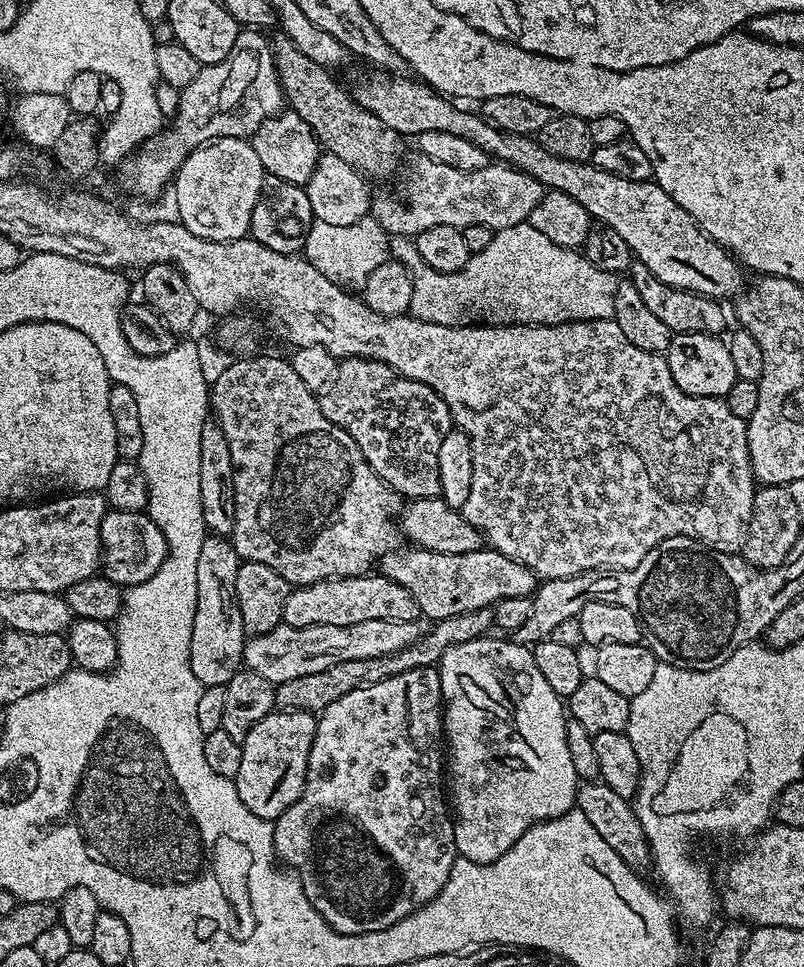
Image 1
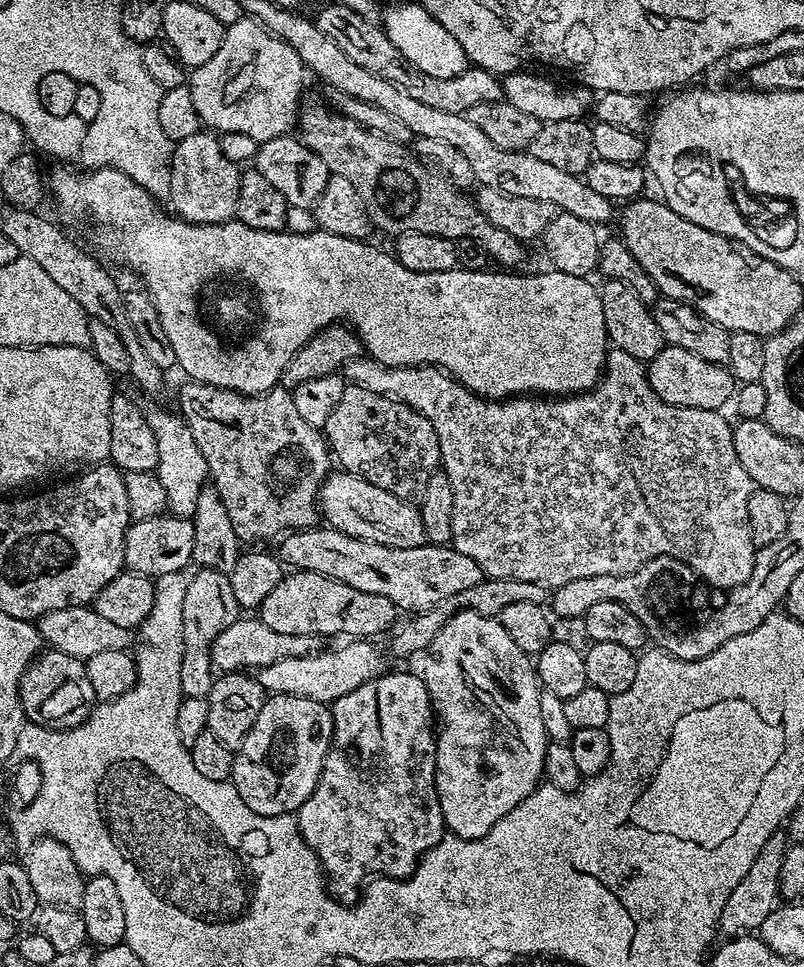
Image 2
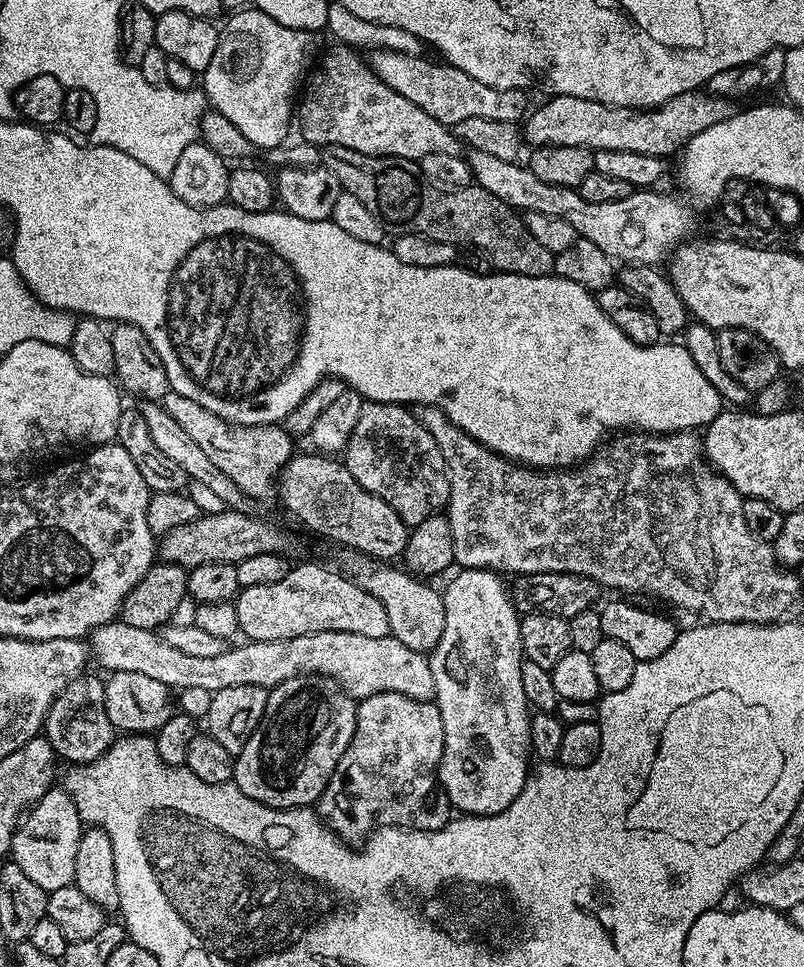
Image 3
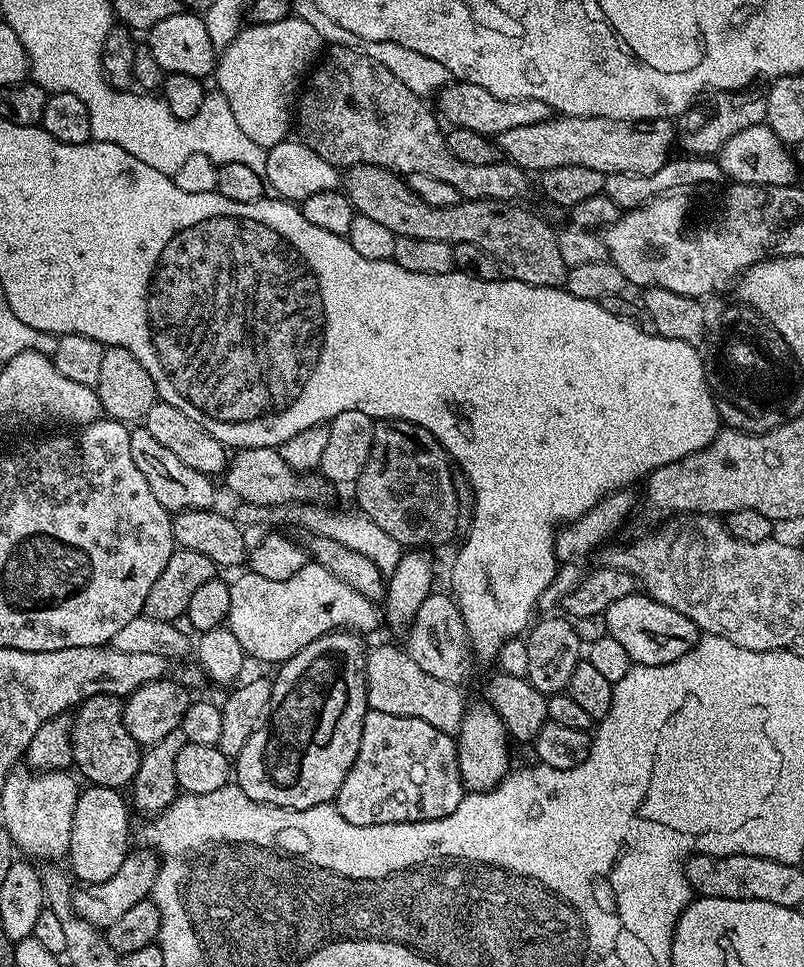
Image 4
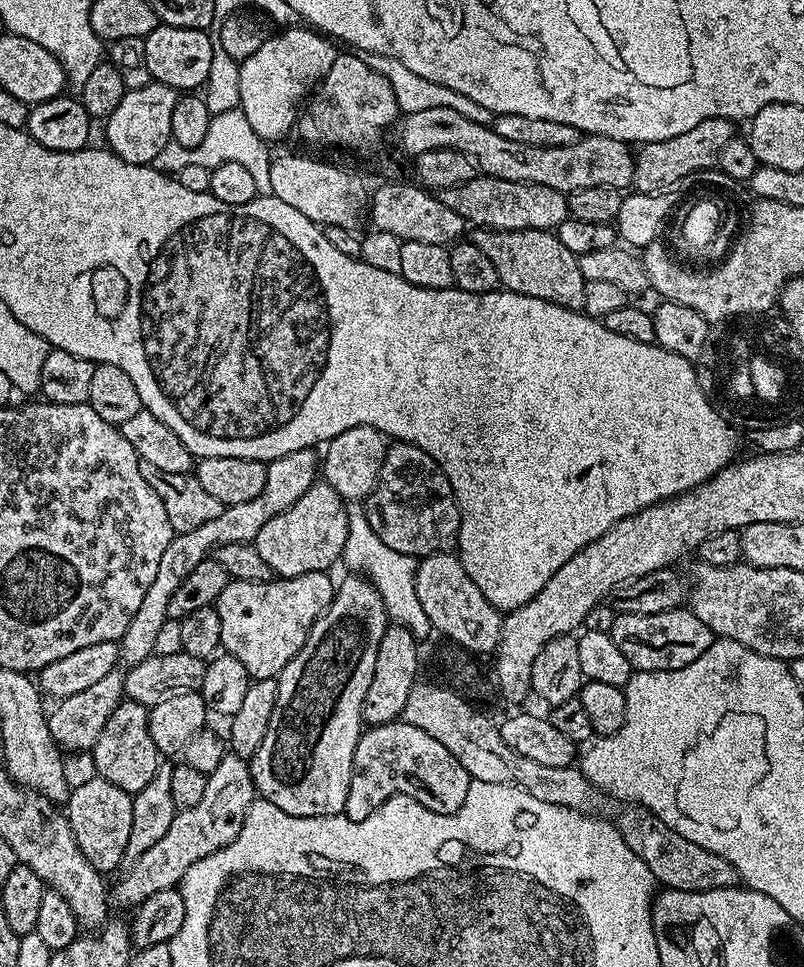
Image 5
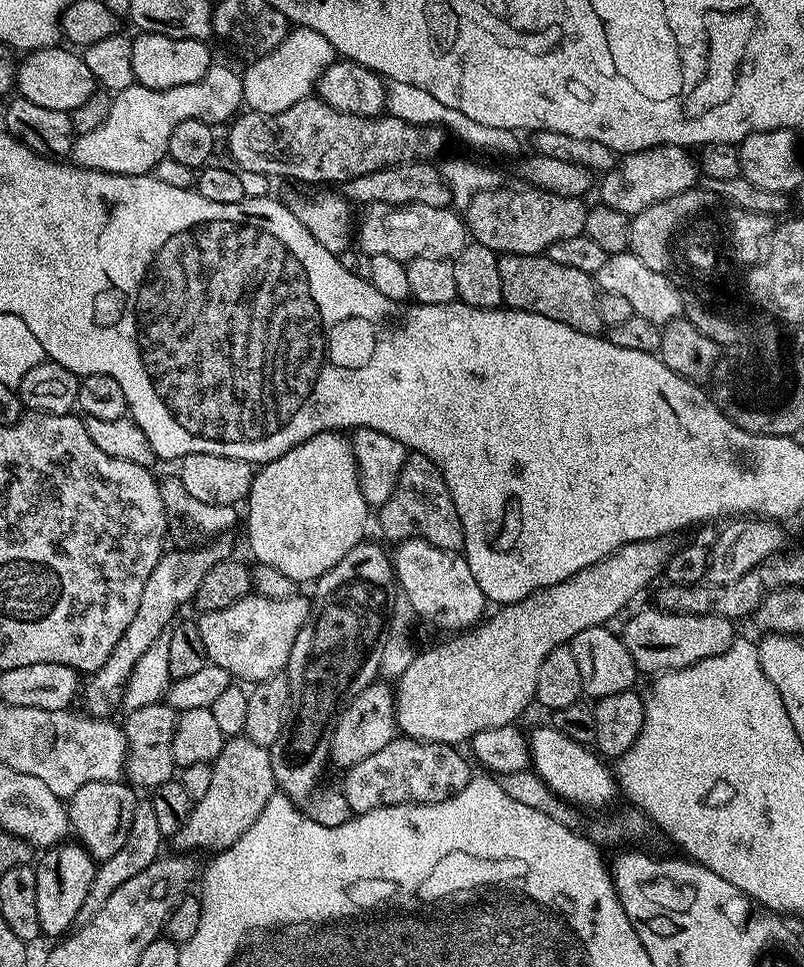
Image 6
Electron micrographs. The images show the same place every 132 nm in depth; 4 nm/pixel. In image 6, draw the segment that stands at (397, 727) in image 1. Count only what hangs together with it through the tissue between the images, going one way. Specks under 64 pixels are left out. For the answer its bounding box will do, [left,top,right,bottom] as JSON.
[342,738,469,814]

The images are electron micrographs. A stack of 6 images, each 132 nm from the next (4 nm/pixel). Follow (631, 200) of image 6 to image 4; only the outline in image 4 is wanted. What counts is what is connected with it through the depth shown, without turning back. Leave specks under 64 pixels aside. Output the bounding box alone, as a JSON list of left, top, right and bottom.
[678,91,768,158]

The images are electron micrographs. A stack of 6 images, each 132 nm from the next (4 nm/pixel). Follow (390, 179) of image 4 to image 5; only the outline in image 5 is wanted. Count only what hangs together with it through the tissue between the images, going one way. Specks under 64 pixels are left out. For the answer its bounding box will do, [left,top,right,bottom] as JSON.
[470,227,584,310]

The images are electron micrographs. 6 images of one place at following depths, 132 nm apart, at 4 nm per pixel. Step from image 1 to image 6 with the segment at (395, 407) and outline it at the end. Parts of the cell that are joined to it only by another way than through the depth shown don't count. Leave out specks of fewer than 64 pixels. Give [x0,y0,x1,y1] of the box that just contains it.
[380,452,464,552]

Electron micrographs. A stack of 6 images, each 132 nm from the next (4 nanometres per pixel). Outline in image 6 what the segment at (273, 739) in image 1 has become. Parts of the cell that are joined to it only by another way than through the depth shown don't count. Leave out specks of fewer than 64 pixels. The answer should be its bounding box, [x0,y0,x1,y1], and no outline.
[270,542,398,826]

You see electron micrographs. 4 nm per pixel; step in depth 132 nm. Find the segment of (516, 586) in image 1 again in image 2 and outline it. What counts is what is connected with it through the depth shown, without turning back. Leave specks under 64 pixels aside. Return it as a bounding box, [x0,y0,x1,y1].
[278,526,485,614]

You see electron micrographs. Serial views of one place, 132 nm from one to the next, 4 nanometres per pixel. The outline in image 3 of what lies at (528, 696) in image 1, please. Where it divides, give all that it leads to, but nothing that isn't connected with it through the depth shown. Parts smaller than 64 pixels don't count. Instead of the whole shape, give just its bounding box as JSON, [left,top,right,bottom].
[430,568,533,816]

